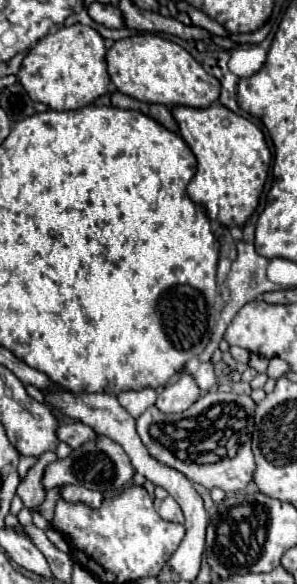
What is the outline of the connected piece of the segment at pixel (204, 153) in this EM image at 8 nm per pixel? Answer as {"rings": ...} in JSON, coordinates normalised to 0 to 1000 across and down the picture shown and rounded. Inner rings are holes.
{"rings":[[[714,178],[700,185],[586,182],[579,199],[599,212],[599,229],[667,277],[660,305],[633,315],[633,336],[694,356],[700,373],[761,387],[822,387],[869,353],[916,271],[882,223],[747,178]]]}

